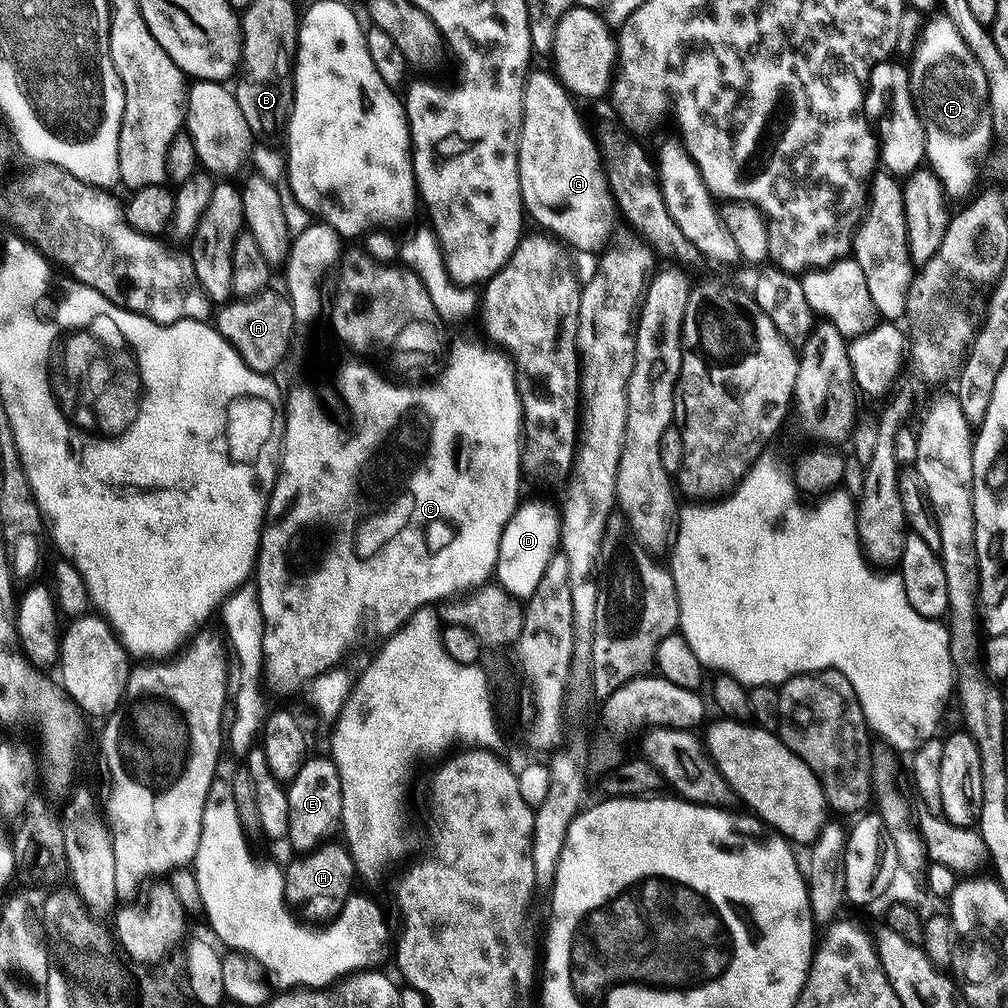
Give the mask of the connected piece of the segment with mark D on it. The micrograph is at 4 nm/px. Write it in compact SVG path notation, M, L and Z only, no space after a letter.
M523 501L500 536L499 557L496 560L495 579L501 588L519 600L527 600L536 590L544 570L557 553L560 543L561 513L548 502Z

